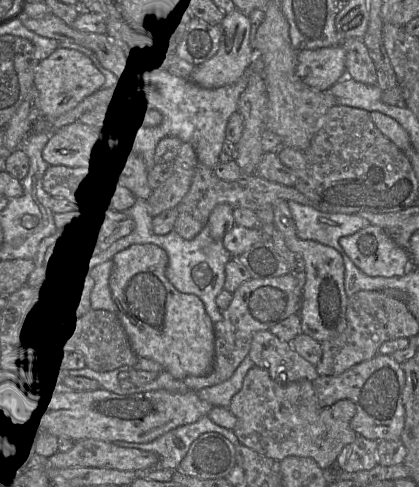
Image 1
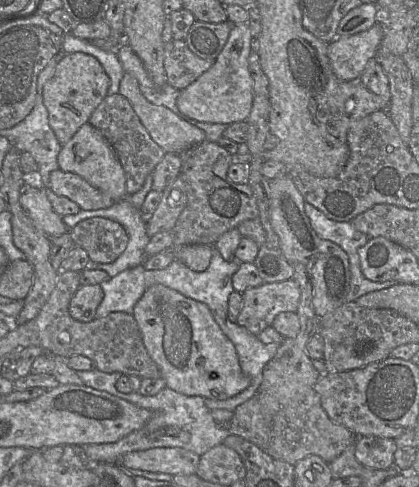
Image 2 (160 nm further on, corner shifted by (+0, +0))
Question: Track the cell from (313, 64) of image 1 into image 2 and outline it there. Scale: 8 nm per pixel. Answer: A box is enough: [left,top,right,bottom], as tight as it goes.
[327,21,383,81]

